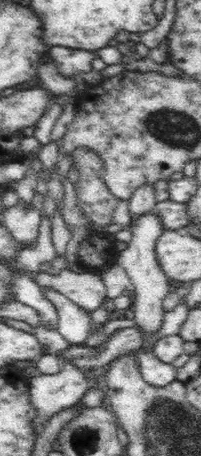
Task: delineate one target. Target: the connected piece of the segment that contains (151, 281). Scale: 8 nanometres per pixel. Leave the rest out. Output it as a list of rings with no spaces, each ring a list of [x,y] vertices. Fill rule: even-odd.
[[[154,210],[154,213],[141,214],[137,219],[131,221],[128,229],[132,232],[132,238],[127,244],[127,248],[117,253],[116,264],[124,267],[124,271],[128,273],[128,277],[132,281],[131,297],[133,303],[131,308],[133,310],[134,326],[140,329],[141,334],[145,334],[144,343],[146,343],[156,332],[160,332],[165,313],[162,309],[162,300],[169,294],[168,278],[160,268],[155,251],[156,240],[165,228]]]

